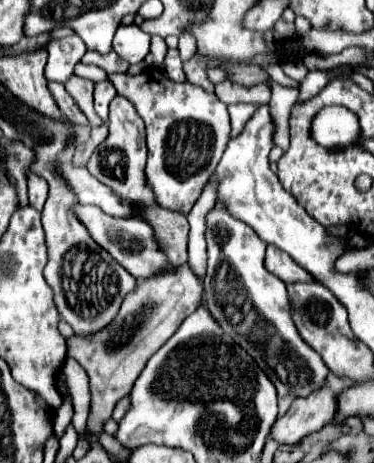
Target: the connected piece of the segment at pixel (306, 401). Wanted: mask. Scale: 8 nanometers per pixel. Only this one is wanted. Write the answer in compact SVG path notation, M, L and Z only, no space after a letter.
M321 386L315 394L295 398L291 410L275 422L271 436L279 444L297 444L307 434L321 430L335 418L337 396L329 386Z

